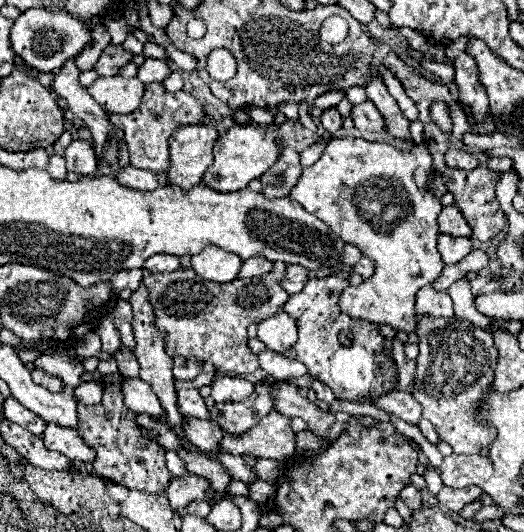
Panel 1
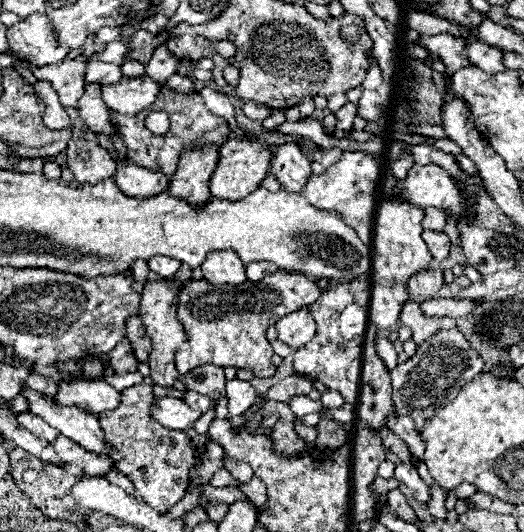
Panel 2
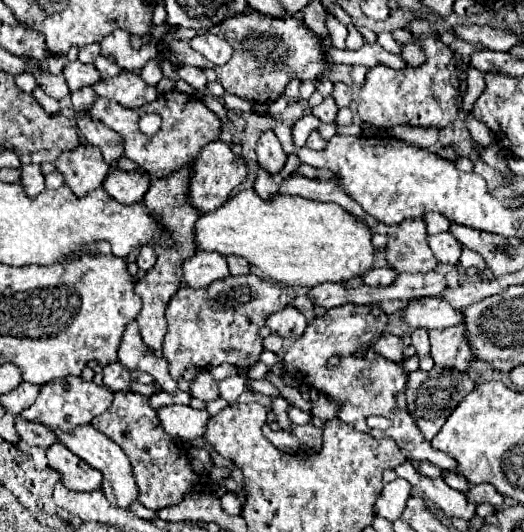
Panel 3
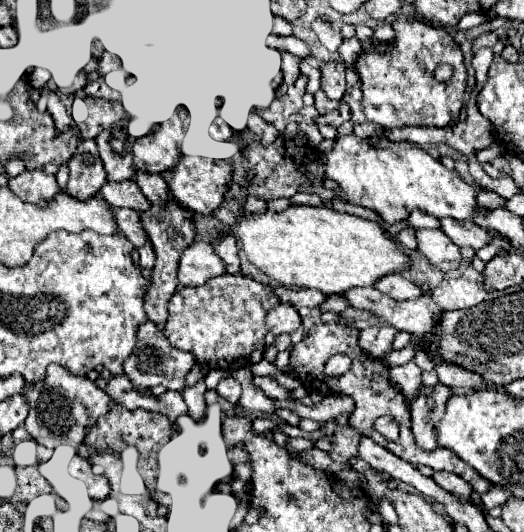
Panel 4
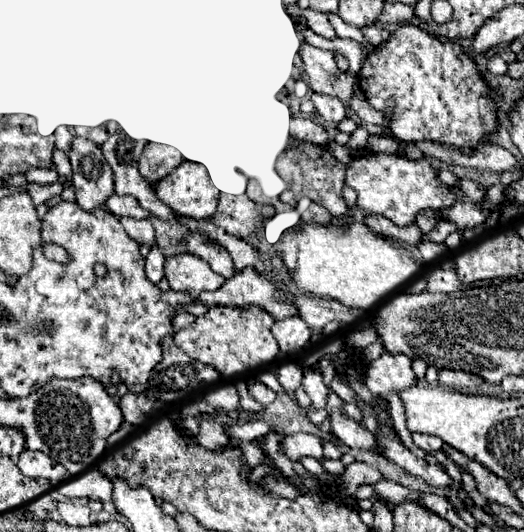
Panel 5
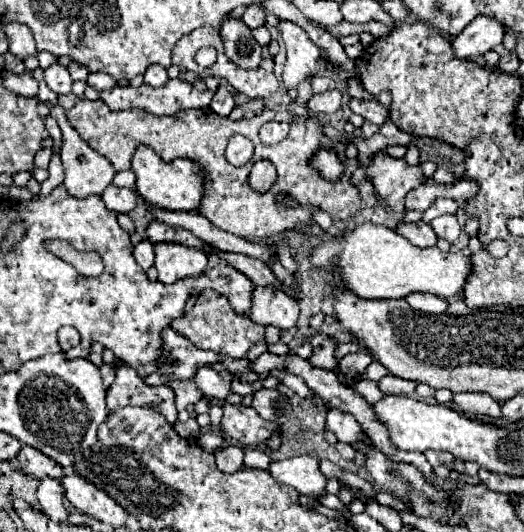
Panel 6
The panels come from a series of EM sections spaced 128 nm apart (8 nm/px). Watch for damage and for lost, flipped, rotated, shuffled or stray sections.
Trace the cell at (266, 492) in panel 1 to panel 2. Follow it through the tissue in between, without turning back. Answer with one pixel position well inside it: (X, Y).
(255, 491)

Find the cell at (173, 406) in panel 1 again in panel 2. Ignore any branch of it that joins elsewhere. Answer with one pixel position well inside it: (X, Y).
(159, 298)

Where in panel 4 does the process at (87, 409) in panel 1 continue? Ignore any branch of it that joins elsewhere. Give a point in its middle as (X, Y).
(143, 438)

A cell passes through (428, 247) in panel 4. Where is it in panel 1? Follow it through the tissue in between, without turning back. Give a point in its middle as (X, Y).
(452, 250)

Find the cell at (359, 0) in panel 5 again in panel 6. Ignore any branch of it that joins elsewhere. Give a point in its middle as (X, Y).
(360, 11)

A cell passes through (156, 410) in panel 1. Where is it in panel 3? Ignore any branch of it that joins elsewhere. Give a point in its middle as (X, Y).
(182, 423)

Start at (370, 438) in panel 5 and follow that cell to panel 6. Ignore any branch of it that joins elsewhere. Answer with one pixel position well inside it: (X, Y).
(342, 424)

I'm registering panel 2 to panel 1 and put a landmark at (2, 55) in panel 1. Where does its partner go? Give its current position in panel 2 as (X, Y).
(7, 56)

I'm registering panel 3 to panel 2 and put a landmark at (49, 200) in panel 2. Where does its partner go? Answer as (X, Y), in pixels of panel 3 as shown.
(42, 199)

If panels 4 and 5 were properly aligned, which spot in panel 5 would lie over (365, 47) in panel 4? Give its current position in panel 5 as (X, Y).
(371, 57)

